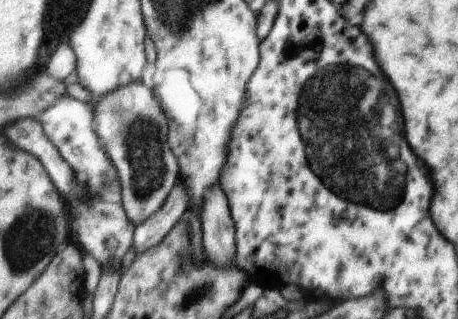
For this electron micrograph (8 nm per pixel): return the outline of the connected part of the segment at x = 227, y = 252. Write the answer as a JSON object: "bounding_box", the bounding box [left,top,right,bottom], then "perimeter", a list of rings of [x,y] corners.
{"bounding_box":[201,186,237,267],"perimeter":[[[214,186],[206,192],[204,196],[204,206],[202,206],[202,222],[201,228],[204,228],[202,235],[202,242],[206,244],[206,254],[210,256],[210,260],[216,264],[215,267],[226,266],[232,262],[232,258],[237,256],[237,242],[236,235],[237,230],[235,227],[235,222],[233,221],[233,216],[231,213],[231,208],[228,206],[228,198],[224,194],[224,190],[220,186]]]}

